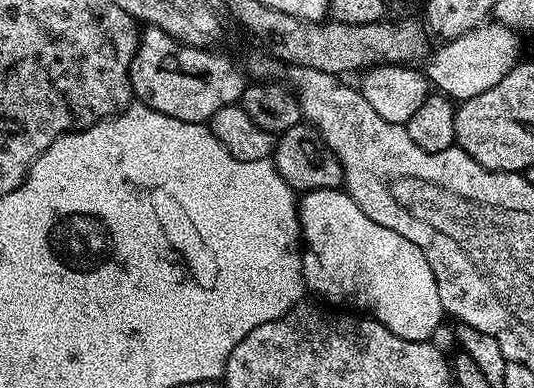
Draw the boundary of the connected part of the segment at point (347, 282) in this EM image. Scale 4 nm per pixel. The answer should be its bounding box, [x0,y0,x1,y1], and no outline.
[298,188,442,342]

